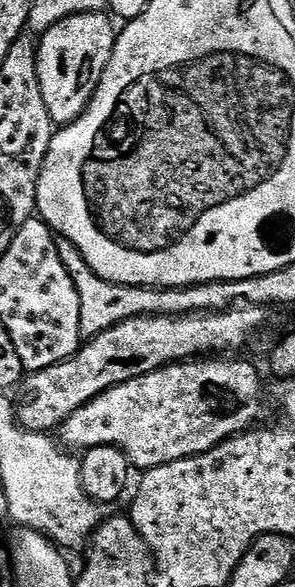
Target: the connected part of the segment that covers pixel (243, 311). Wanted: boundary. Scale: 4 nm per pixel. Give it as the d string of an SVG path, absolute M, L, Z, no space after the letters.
M229 308L226 312L191 312L189 316L137 316L120 322L116 327L104 330L104 334L89 337L88 342L83 343L78 351L64 362L29 373L16 392L18 422L27 432L53 433L61 429L63 422L72 414L76 414L80 406L92 402L92 398L104 394L109 388L132 382L132 378L140 378L167 364L205 357L211 353L208 352L210 350L244 347L249 340L254 340L261 334L266 326L266 316L268 312L264 308Z

